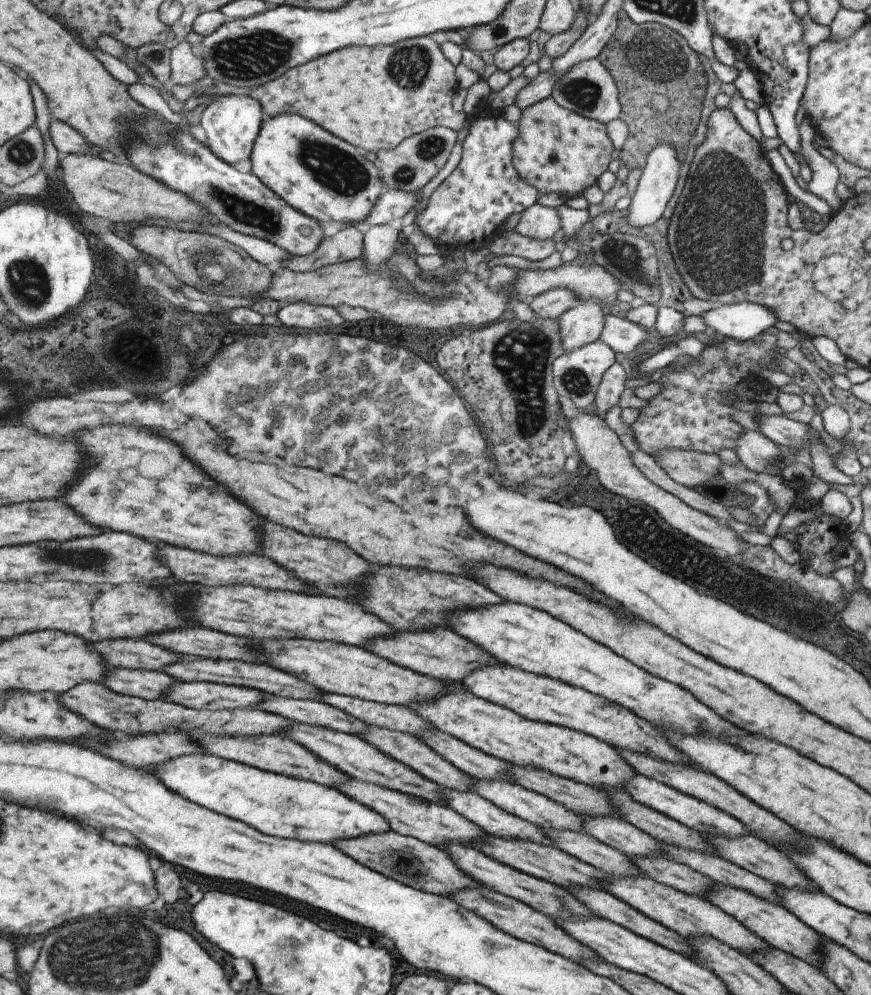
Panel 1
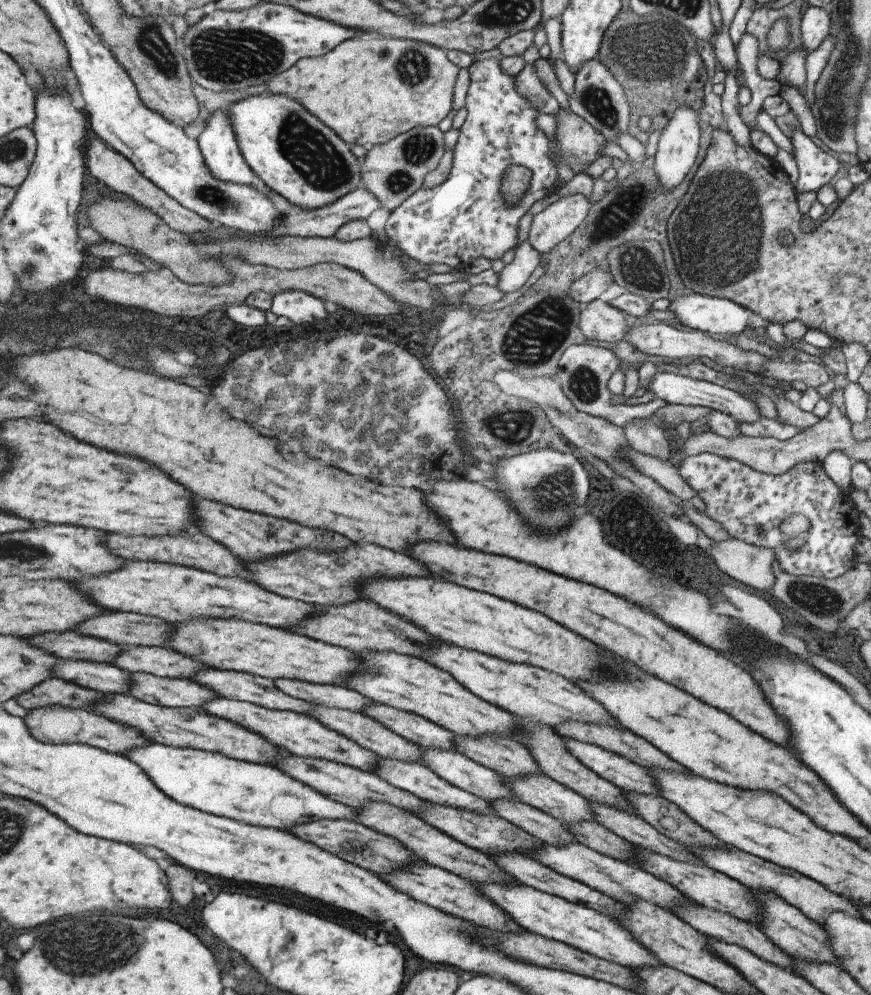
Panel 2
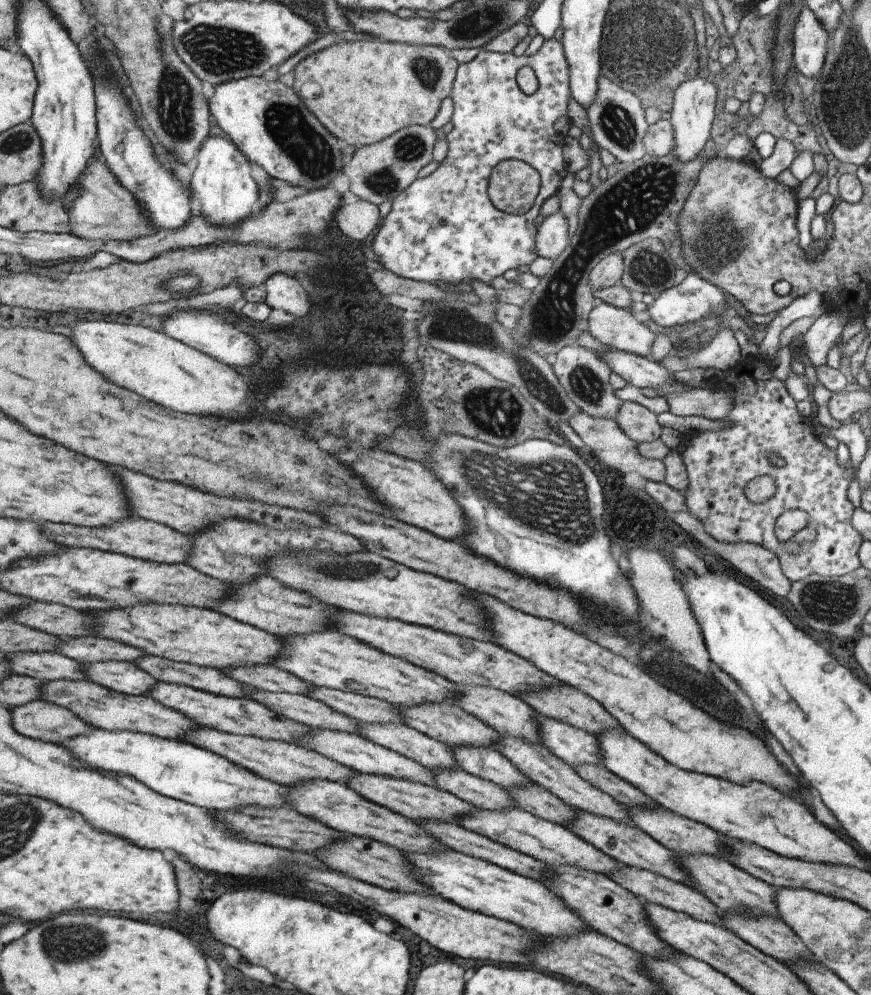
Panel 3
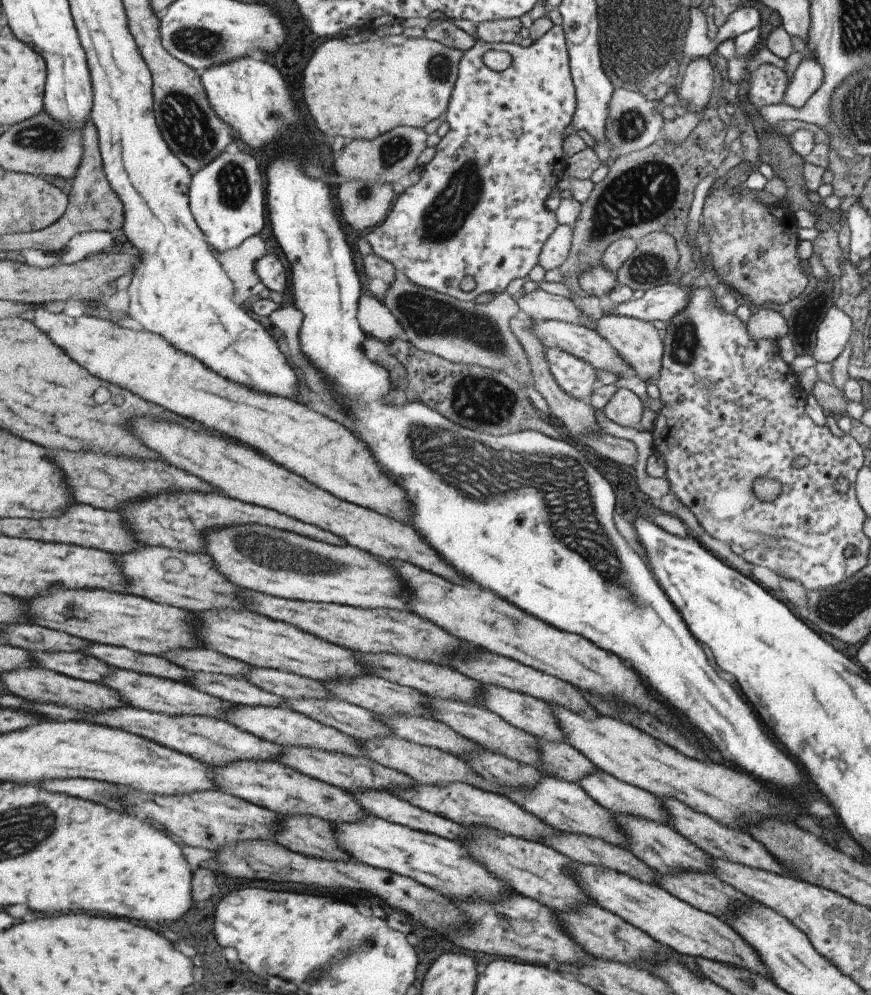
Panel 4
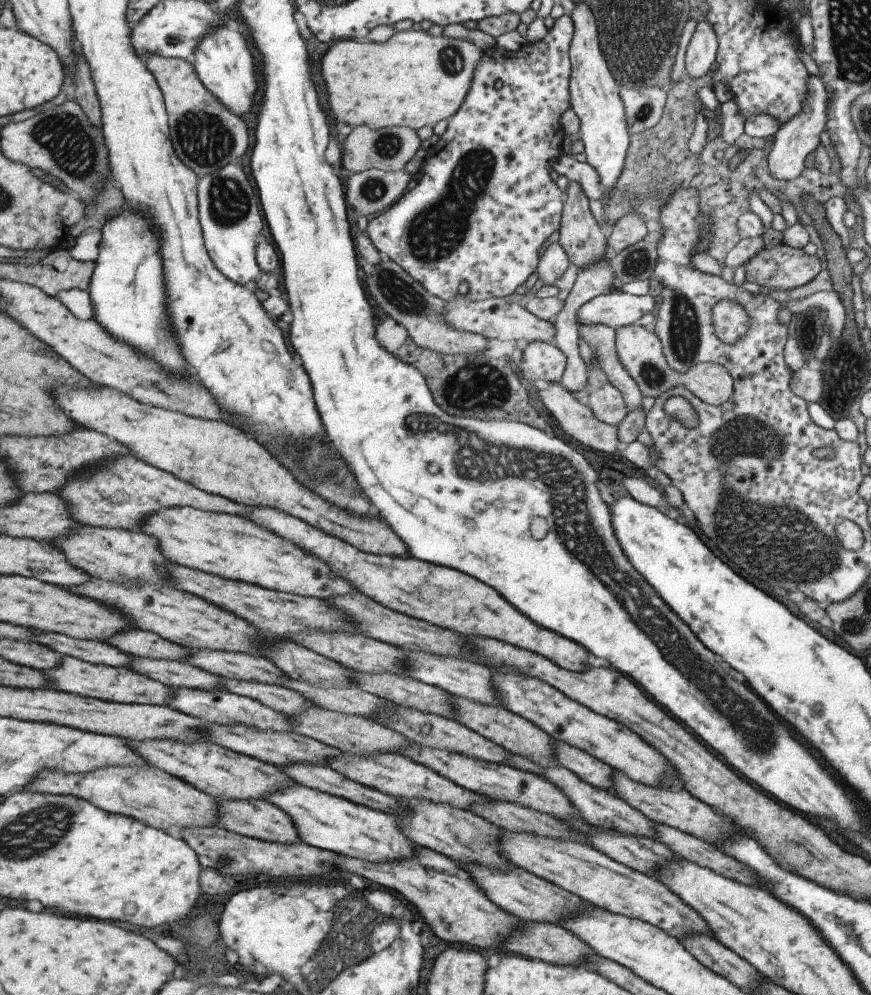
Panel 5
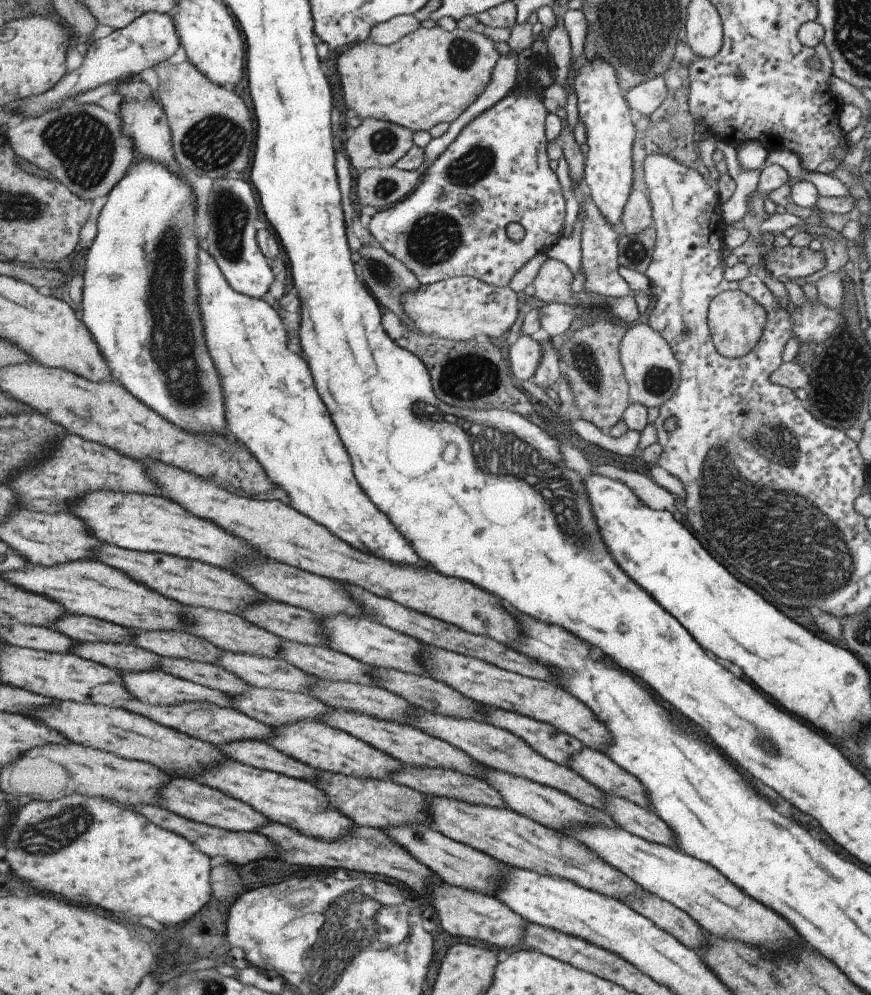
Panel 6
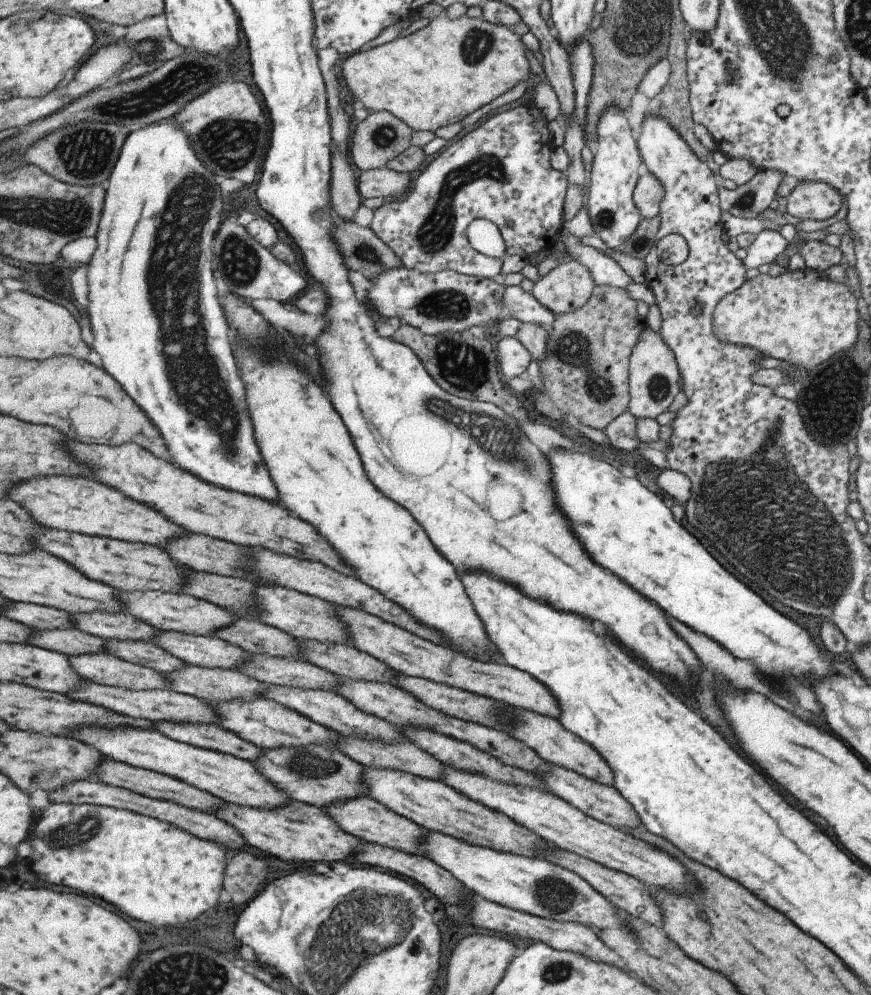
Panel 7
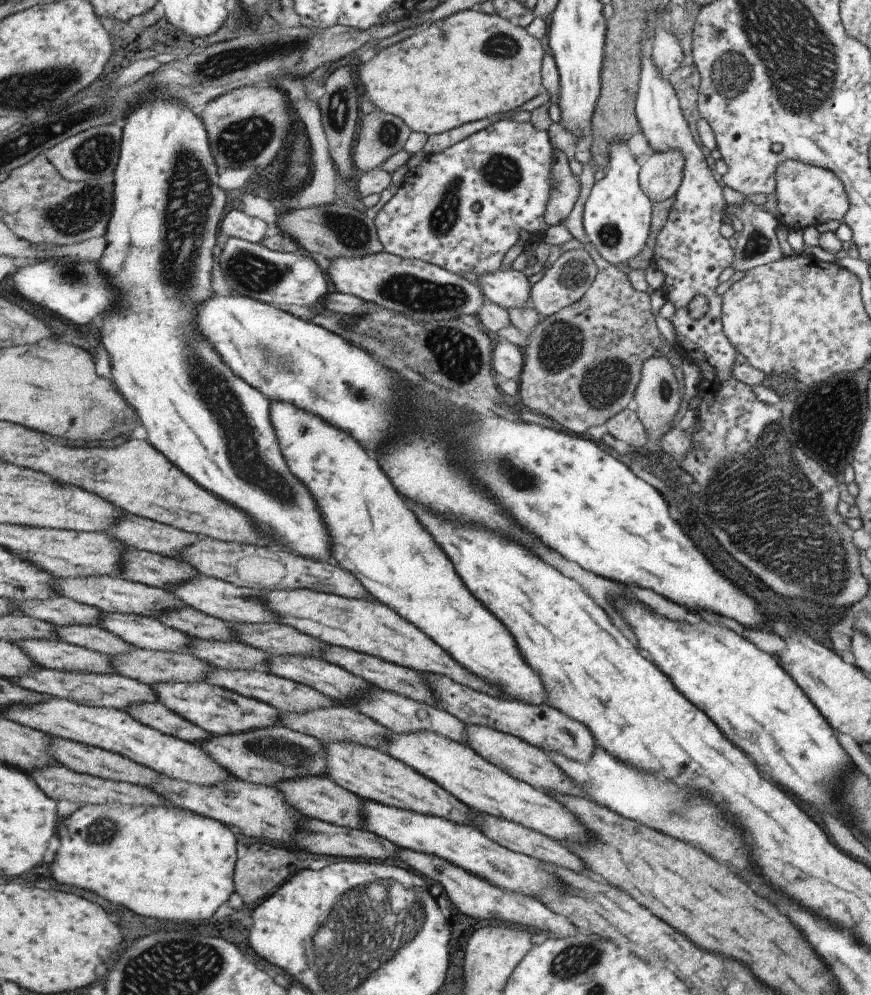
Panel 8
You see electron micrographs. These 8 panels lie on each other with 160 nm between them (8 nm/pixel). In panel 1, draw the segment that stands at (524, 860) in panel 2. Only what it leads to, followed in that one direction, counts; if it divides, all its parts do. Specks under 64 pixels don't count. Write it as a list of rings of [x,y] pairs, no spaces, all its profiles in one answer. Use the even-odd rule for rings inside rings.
[[[581,887],[578,889],[567,889],[570,893],[573,893],[587,908],[592,912],[593,915],[598,918],[608,920],[609,922],[615,923],[616,925],[622,926],[641,938],[650,940],[663,948],[668,948],[673,952],[679,953],[684,957],[691,957],[694,954],[694,950],[690,947],[690,944],[675,931],[665,928],[662,924],[655,922],[653,919],[647,918],[644,914],[641,914],[638,910],[635,910],[632,906],[629,906],[626,902],[615,898],[612,894],[601,889],[590,889],[587,887]]]

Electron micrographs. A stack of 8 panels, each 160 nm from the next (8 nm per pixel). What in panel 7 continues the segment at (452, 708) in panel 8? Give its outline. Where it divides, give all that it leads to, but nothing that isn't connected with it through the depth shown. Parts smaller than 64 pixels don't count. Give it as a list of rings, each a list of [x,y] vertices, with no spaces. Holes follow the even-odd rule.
[[[509,706],[504,709],[501,716],[510,722],[506,725],[505,732],[536,752],[537,756],[546,763],[576,772],[589,780],[612,786],[613,775],[609,765],[592,746],[583,742],[578,736],[567,732],[557,719],[544,717],[531,711],[513,709]]]

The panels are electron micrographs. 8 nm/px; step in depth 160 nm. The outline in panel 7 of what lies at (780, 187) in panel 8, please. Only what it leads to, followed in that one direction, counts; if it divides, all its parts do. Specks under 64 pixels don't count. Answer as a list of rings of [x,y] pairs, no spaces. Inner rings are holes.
[[[821,181],[799,183],[786,196],[787,212],[799,220],[827,220],[840,208],[837,190]]]

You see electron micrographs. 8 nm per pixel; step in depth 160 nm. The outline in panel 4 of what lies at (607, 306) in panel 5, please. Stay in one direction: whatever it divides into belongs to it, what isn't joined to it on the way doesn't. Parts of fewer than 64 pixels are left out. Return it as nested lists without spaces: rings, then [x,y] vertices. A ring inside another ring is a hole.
[[[663,284],[645,291],[637,300],[621,302],[603,312],[611,316],[625,316],[647,322],[667,322],[687,306],[691,288],[679,284]]]

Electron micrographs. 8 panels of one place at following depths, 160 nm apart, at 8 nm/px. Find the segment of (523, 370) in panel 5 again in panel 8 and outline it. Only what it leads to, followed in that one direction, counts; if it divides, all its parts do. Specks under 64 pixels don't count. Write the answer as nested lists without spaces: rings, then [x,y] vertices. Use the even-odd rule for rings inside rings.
[[[501,339],[493,348],[490,364],[497,379],[518,381],[523,363],[523,352],[509,341]]]

